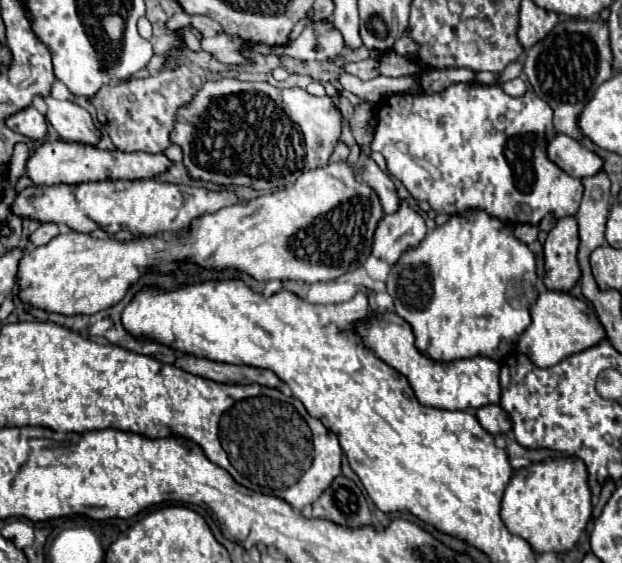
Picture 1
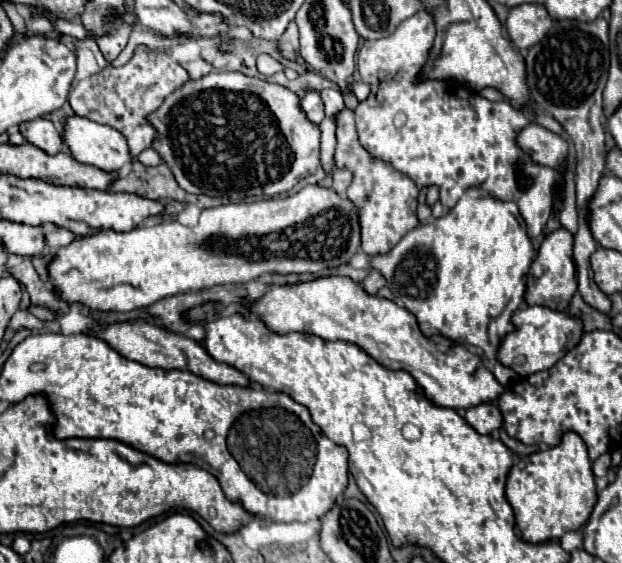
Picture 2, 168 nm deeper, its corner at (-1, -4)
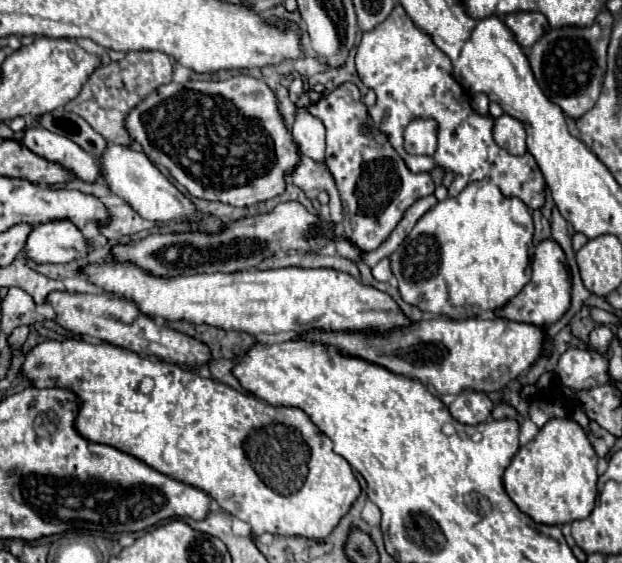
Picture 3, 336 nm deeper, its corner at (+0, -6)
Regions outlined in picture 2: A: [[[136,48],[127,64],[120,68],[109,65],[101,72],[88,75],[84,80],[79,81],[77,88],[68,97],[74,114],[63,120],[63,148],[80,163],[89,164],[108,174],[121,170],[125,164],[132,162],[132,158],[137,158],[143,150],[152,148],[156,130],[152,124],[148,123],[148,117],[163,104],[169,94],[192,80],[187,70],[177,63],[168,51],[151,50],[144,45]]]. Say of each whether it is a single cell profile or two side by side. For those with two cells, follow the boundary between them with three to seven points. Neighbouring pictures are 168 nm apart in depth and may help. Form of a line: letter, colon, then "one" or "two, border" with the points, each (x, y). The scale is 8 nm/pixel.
A: two, border (74, 114), (82, 115), (98, 123), (114, 127), (124, 137), (128, 152), (132, 157)

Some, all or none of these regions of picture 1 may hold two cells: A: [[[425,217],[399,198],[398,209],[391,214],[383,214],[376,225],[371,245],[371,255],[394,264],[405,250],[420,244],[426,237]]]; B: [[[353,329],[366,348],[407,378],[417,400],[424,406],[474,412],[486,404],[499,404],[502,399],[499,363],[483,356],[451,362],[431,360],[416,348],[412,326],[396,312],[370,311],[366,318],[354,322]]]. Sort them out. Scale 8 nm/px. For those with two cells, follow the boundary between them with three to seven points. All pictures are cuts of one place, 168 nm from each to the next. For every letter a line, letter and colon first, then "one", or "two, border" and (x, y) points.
A: one
B: one

